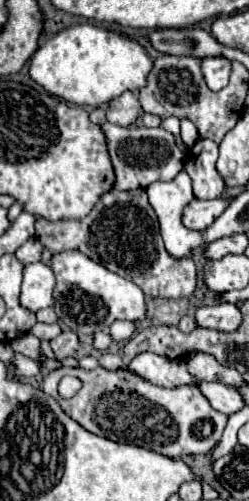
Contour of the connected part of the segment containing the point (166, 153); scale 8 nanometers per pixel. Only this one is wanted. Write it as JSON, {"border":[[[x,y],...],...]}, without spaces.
{"border":[[[111,122],[101,124],[101,130],[107,138],[109,156],[115,168],[115,188],[117,190],[133,190],[147,188],[157,180],[173,180],[183,170],[183,152],[177,148],[175,138],[165,128],[123,128]]]}

